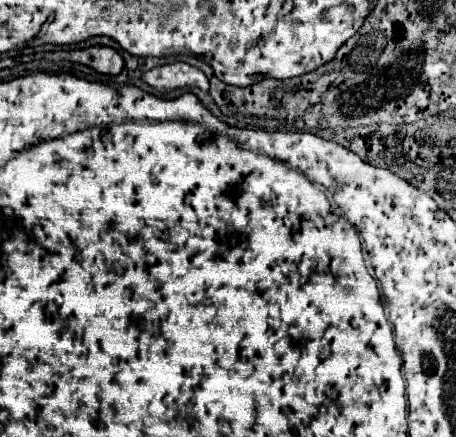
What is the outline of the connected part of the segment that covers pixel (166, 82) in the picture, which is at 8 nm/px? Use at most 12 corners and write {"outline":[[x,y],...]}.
{"outline":[[185,62],[163,64],[141,76],[157,90],[197,86],[207,76]]}

